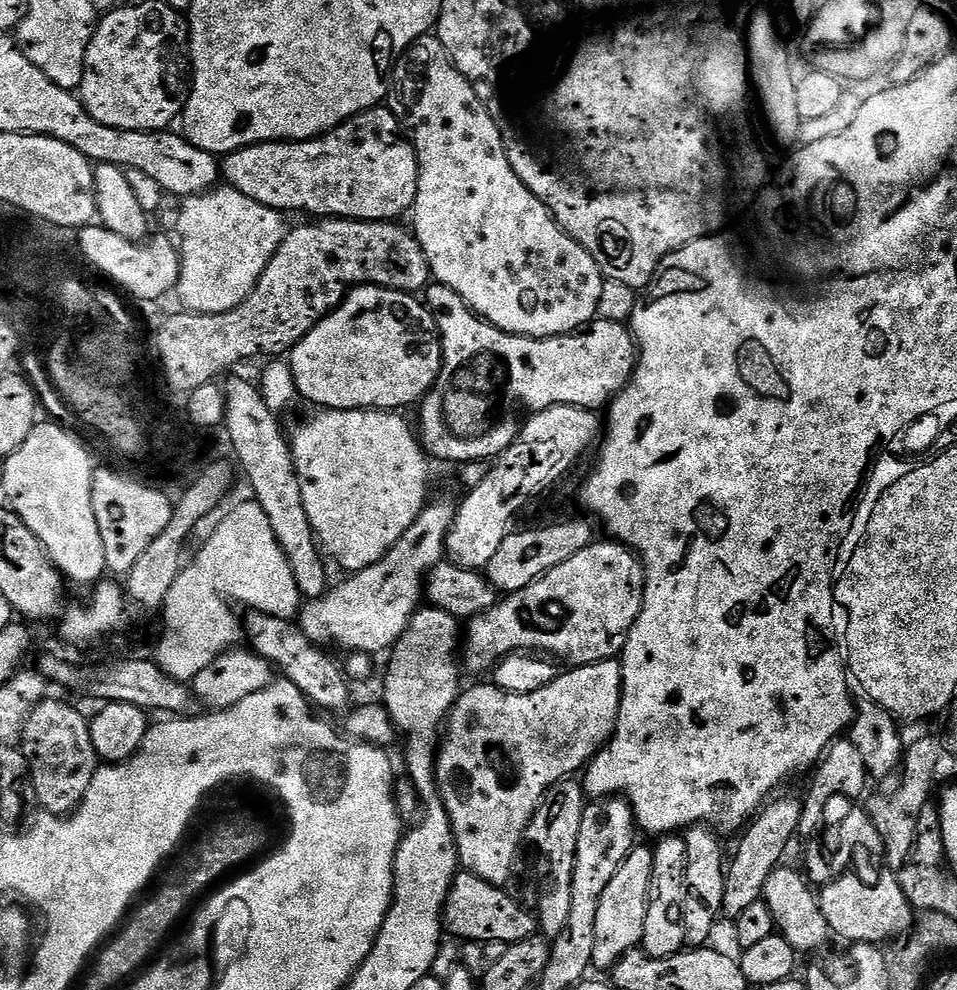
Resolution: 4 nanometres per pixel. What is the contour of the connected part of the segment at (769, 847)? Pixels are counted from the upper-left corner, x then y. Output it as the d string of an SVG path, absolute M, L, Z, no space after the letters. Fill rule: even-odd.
M784 796L781 800L775 800L765 803L756 815L751 817L750 823L739 837L741 840L736 848L736 854L733 858L731 855L727 863L723 911L725 917L735 918L738 914L742 914L742 910L746 910L752 903L762 899L766 878L770 878L770 874L781 867L783 860L780 859L783 858L788 843L794 838L797 839L802 818L801 797Z

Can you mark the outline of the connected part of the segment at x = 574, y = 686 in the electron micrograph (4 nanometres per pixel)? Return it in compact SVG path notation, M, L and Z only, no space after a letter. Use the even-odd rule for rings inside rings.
M619 659L599 660L593 664L572 666L567 670L569 672L561 671L554 682L550 682L550 686L542 686L542 690L534 690L534 694L510 694L509 692L503 692L502 689L491 682L480 684L477 688L465 687L459 698L457 698L452 712L448 715L446 727L443 729L442 739L436 754L436 785L452 823L452 833L456 839L456 849L460 855L459 867L463 871L473 872L475 876L491 884L504 886L507 885L506 882L511 876L513 879L514 869L517 867L518 857L521 855L522 845L524 844L524 831L528 829L528 824L534 818L538 806L543 802L544 795L560 780L575 777L587 765L588 761L593 760L600 753L601 748L607 745L616 729L618 710L620 709L620 695L624 685L620 673Z

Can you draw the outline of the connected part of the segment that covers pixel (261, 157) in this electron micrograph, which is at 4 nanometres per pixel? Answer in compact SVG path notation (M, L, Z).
M387 106L367 108L337 128L312 140L271 140L229 152L222 160L222 180L227 187L283 214L309 212L312 218L396 222L412 211L418 194L416 148L398 117Z

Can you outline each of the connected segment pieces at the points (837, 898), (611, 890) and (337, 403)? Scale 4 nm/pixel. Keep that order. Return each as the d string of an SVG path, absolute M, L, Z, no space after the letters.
M845 874L819 889L822 918L826 918L828 931L833 937L841 936L852 944L880 946L883 940L892 940L900 935L903 937L913 927L914 909L902 892L897 877L892 874L883 875L877 875L874 882L867 885L855 874Z
M637 843L626 854L626 862L618 866L614 878L598 901L598 919L594 922L594 954L592 968L610 970L631 948L639 945L642 926L646 923L646 906L650 898L650 874L654 874L654 854L649 845Z
M362 284L353 287L341 300L340 307L318 321L314 326L314 330L310 330L310 334L306 334L306 338L302 338L297 342L296 347L290 353L292 380L296 384L297 393L301 397L305 396L312 404L320 404L316 406L319 406L321 409L338 412L342 410L358 410L359 408L365 410L405 410L404 408L410 407L411 404L412 407L419 405L420 401L424 399L424 395L434 386L434 382L440 373L440 364L443 361L436 319L432 317L427 307L415 295L399 292L393 288L379 288L377 284Z

